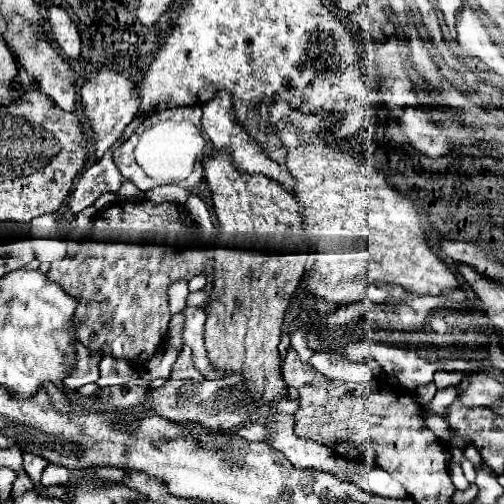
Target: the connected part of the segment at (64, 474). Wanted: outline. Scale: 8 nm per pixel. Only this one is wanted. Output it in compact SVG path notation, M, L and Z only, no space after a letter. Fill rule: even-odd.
M49 464L41 476L43 486L65 486L67 482L69 482L69 470L57 464Z

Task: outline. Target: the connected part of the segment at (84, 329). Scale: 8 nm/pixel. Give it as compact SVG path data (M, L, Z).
M87 242L87 250L89 250L89 256L75 256L75 258L63 258L59 262L53 262L49 272L47 272L47 278L57 282L71 298L77 300L77 312L75 312L75 338L85 344L93 354L99 354L101 358L103 356L113 356L113 358L121 358L121 360L129 360L129 362L147 362L159 348L161 344L165 342L167 338L167 326L169 326L169 304L167 304L167 290L173 282L181 280L181 278L193 278L195 274L205 274L207 268L209 272L213 270L211 268L211 260L207 256L207 252L203 250L175 250L171 246L165 246L165 244L127 244L127 242Z

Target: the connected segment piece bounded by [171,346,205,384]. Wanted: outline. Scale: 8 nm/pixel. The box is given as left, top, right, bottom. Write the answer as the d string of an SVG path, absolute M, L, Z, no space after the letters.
M183 346L179 352L177 362L173 364L173 372L171 372L171 380L189 380L193 384L203 382L203 374L193 366L193 356L191 356L191 348Z

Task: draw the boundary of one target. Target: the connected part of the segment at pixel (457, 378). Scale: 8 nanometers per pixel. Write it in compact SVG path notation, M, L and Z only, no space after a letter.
M437 371L434 374L433 382L437 389L443 389L450 386L456 387L466 375L468 375L468 373L464 373L464 375L451 375L449 372Z

